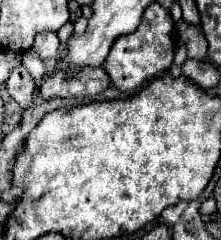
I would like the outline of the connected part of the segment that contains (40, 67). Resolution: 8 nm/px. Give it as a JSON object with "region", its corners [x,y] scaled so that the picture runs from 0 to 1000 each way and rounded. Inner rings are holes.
{"region":[[[118,213],[118,221],[100,229],[100,246],[109,246],[100,271],[145,304],[145,321],[154,321],[163,338],[181,338],[181,321],[199,321],[208,308],[231,308],[262,275],[253,242],[190,250],[154,213]]]}

